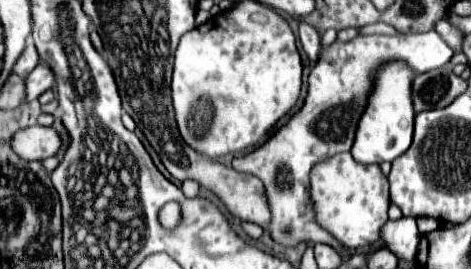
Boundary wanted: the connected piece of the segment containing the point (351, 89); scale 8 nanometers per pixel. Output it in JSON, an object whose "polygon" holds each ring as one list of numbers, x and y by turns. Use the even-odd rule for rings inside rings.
{"polygon":[[438,32,396,36,372,34,356,36,350,42,334,40,330,46,322,46,320,58,308,76,308,94,302,108,254,152,232,160,234,170,258,174,262,180,268,206,274,210,274,224,284,224,284,228,290,228,290,234,284,234,284,246,294,248,302,242,326,242,330,246,338,246,338,242,314,222,308,174,314,164,352,148,356,126,364,112,378,66,388,60,406,60,418,74,422,74,446,66,452,54,454,50,444,44]]}

